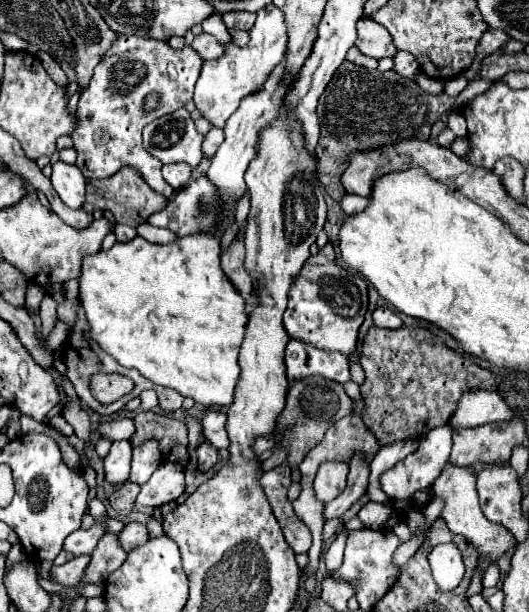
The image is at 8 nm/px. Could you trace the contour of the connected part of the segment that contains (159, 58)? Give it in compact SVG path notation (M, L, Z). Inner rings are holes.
M120 36L120 42L116 42L116 46L102 56L100 64L94 68L90 84L80 94L78 126L72 132L72 140L78 152L76 166L82 174L86 178L110 178L128 166L136 170L152 190L170 198L174 190L160 174L162 162L144 150L142 128L192 100L202 64L204 60L190 46L184 46L184 50L172 50L168 42L140 36ZM148 94L158 96L158 106L152 112L142 112L142 104Z

